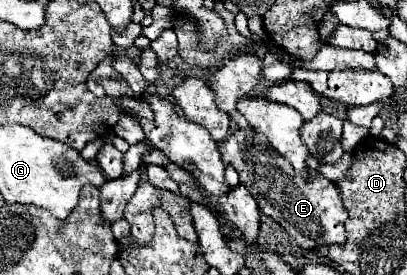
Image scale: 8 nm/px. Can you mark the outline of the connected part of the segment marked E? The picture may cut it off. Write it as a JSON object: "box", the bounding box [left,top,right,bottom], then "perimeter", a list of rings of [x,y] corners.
{"box":[220,131,348,249],"perimeter":[[[234,131],[220,145],[224,163],[230,163],[240,173],[240,181],[258,201],[260,209],[280,223],[302,249],[318,249],[324,245],[344,245],[346,229],[344,221],[348,219],[348,209],[344,207],[340,193],[334,183],[324,179],[320,173],[310,175],[308,179],[294,173],[290,163],[280,157],[274,147],[264,139],[264,135],[250,131]]]}

